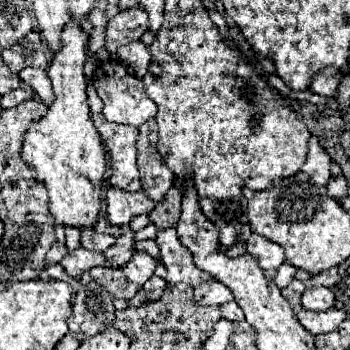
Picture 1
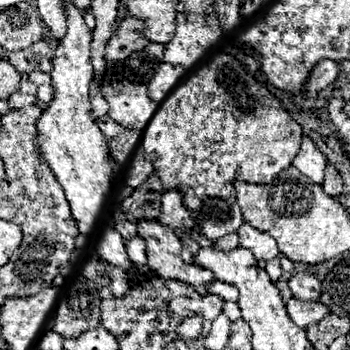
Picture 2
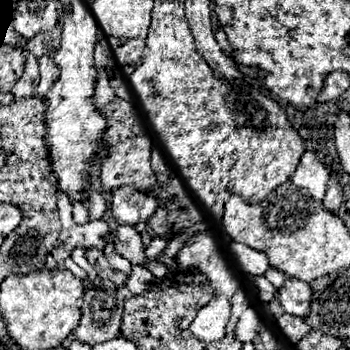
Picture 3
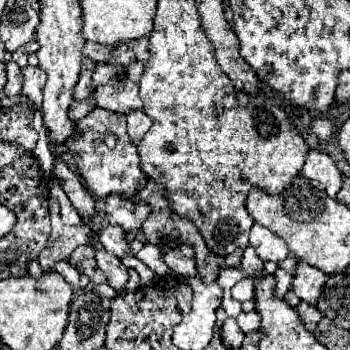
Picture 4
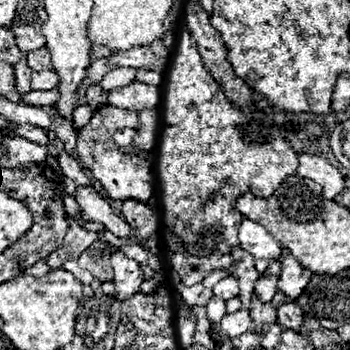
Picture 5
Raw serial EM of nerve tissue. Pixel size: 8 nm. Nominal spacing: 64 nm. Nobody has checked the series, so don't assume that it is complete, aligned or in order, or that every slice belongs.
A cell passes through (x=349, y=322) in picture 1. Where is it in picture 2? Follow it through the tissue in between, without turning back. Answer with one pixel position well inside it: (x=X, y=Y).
(x=321, y=336)

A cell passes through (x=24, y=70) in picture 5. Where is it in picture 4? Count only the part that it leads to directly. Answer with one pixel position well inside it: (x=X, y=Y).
(x=14, y=77)

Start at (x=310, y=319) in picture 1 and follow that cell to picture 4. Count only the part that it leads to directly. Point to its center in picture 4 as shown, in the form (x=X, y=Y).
(x=311, y=315)

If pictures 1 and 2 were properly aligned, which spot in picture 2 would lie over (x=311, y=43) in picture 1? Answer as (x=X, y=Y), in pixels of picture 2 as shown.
(x=300, y=36)

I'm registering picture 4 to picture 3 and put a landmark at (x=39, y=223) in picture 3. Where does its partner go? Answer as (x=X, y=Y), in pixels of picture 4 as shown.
(x=28, y=229)

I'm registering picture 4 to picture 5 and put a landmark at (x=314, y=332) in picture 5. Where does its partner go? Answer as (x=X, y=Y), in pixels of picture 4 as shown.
(x=327, y=332)

